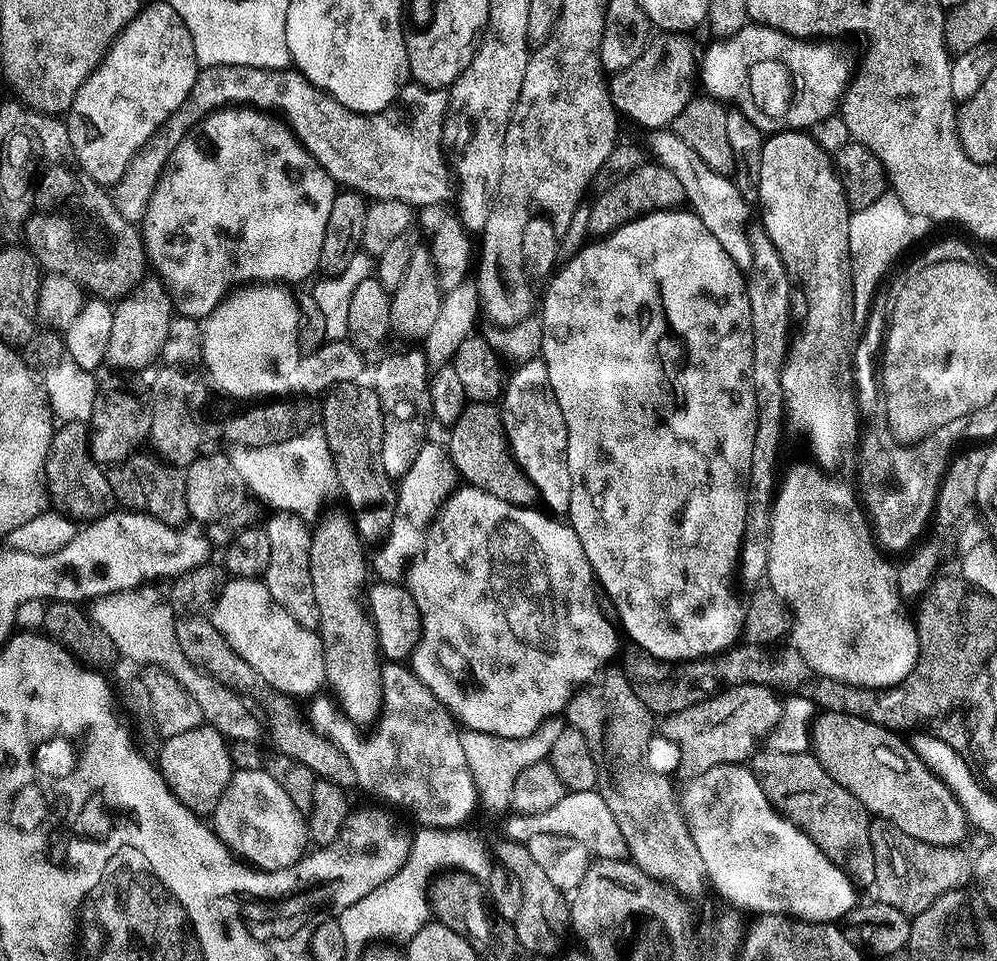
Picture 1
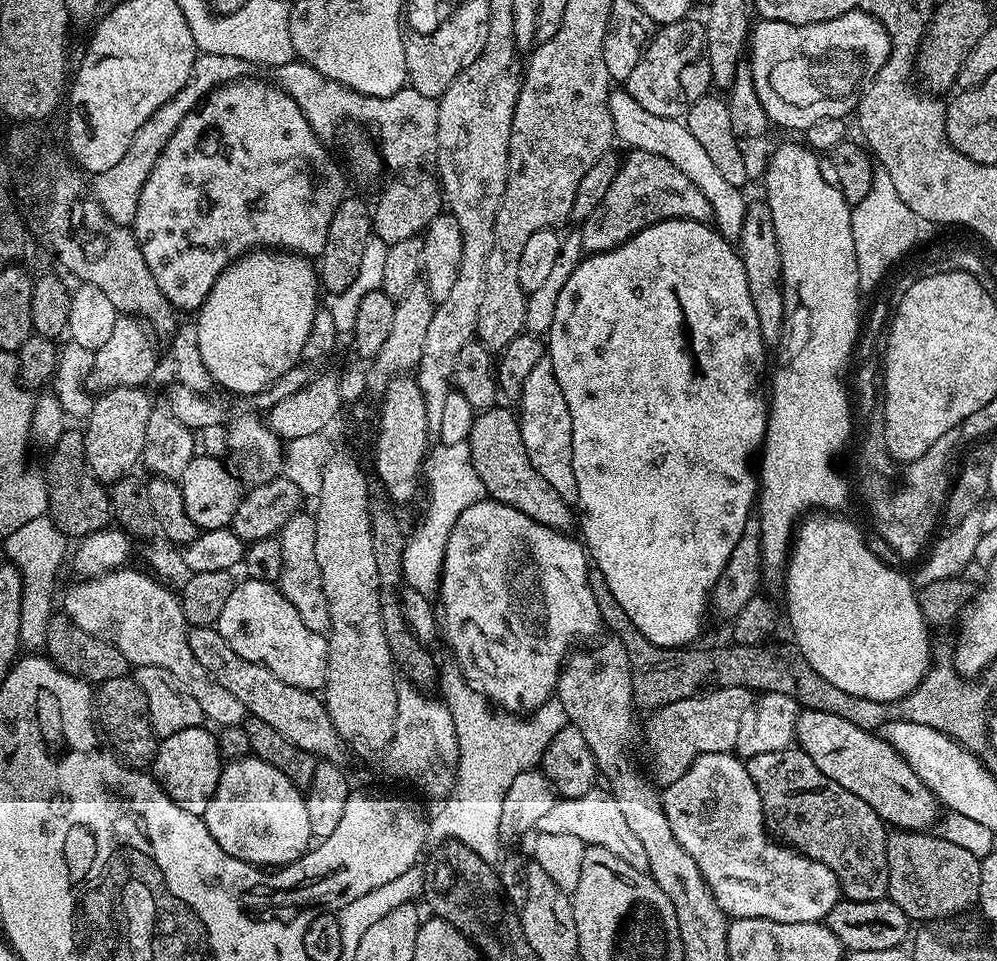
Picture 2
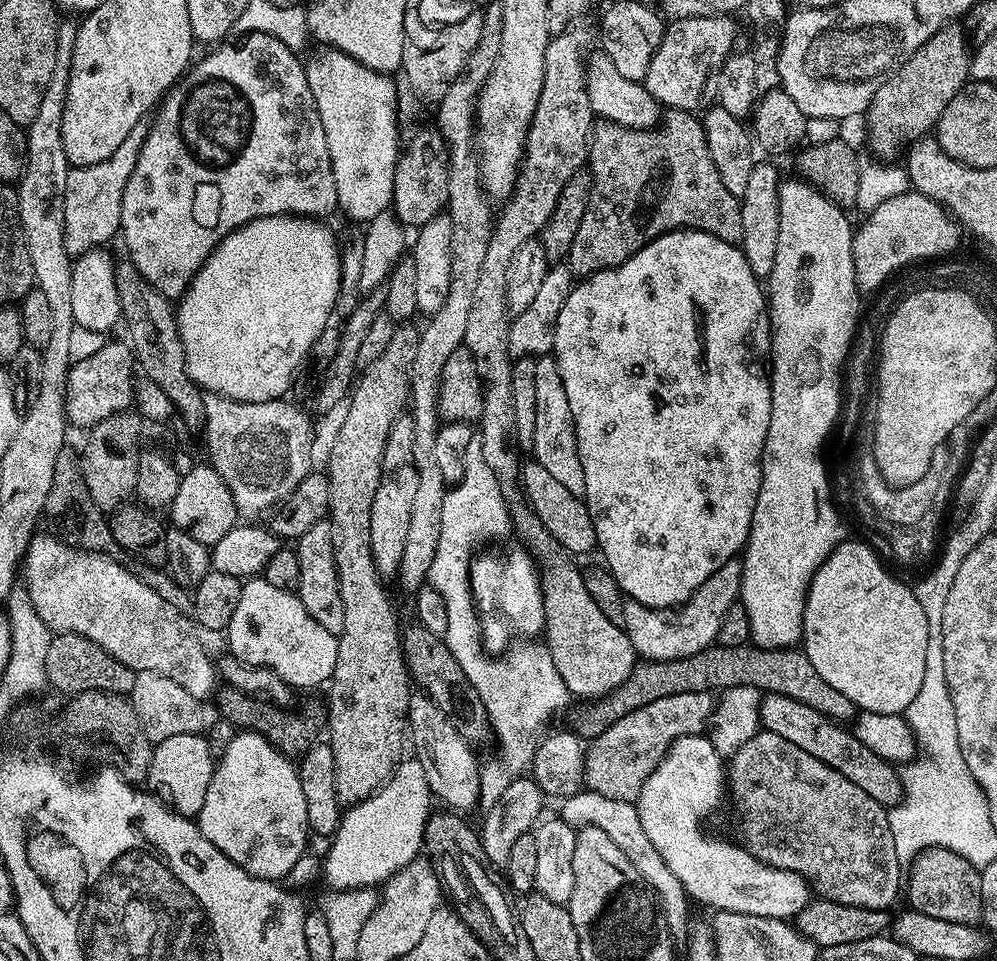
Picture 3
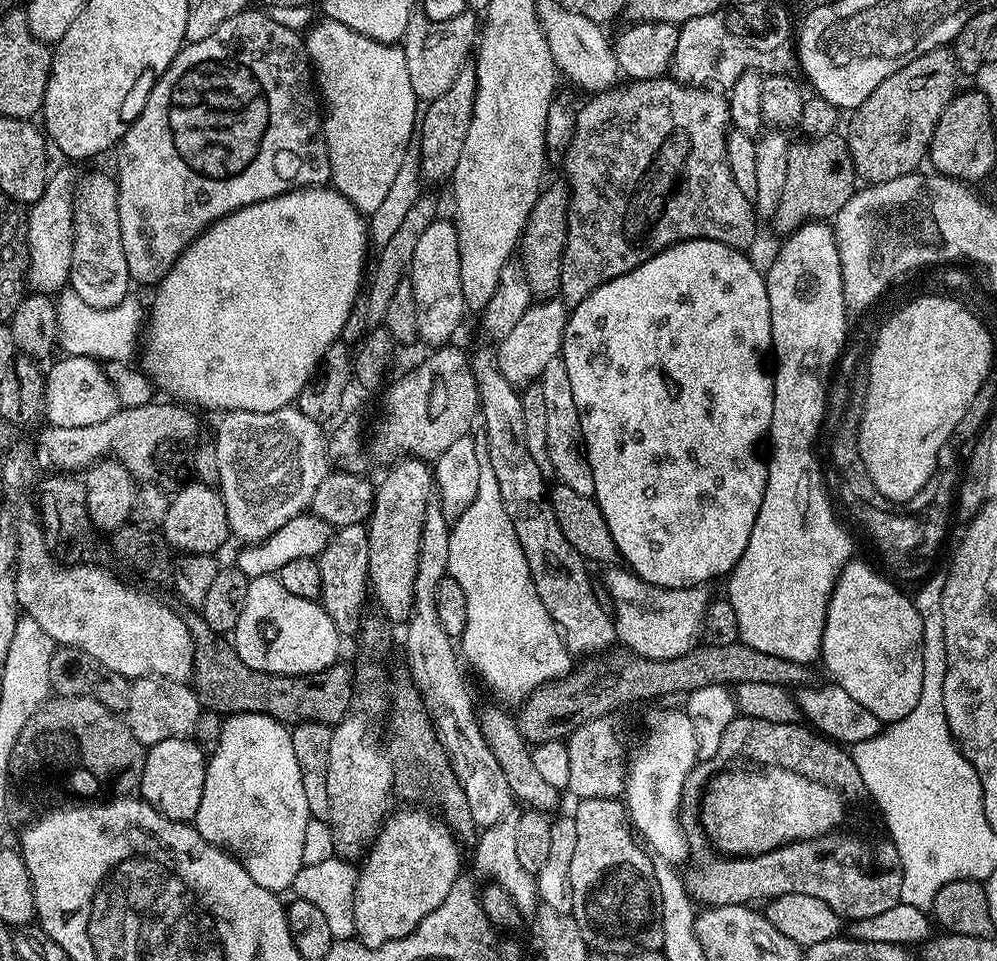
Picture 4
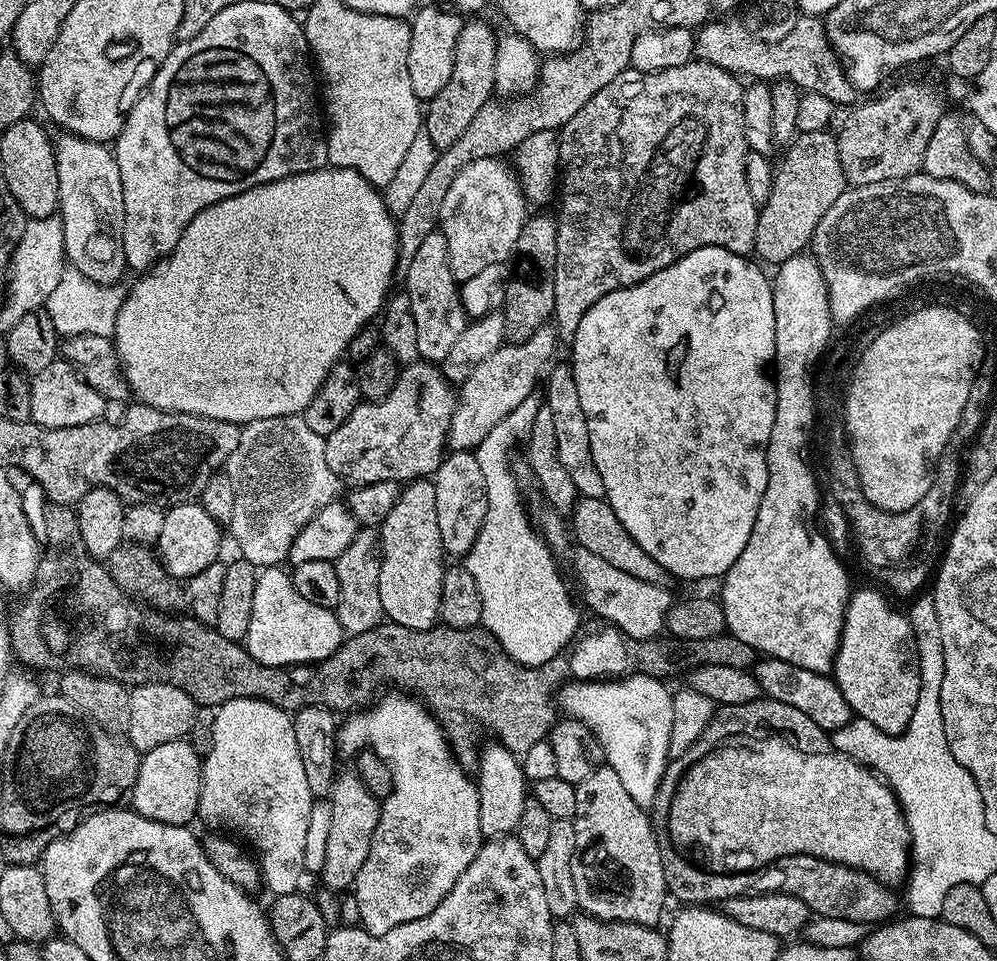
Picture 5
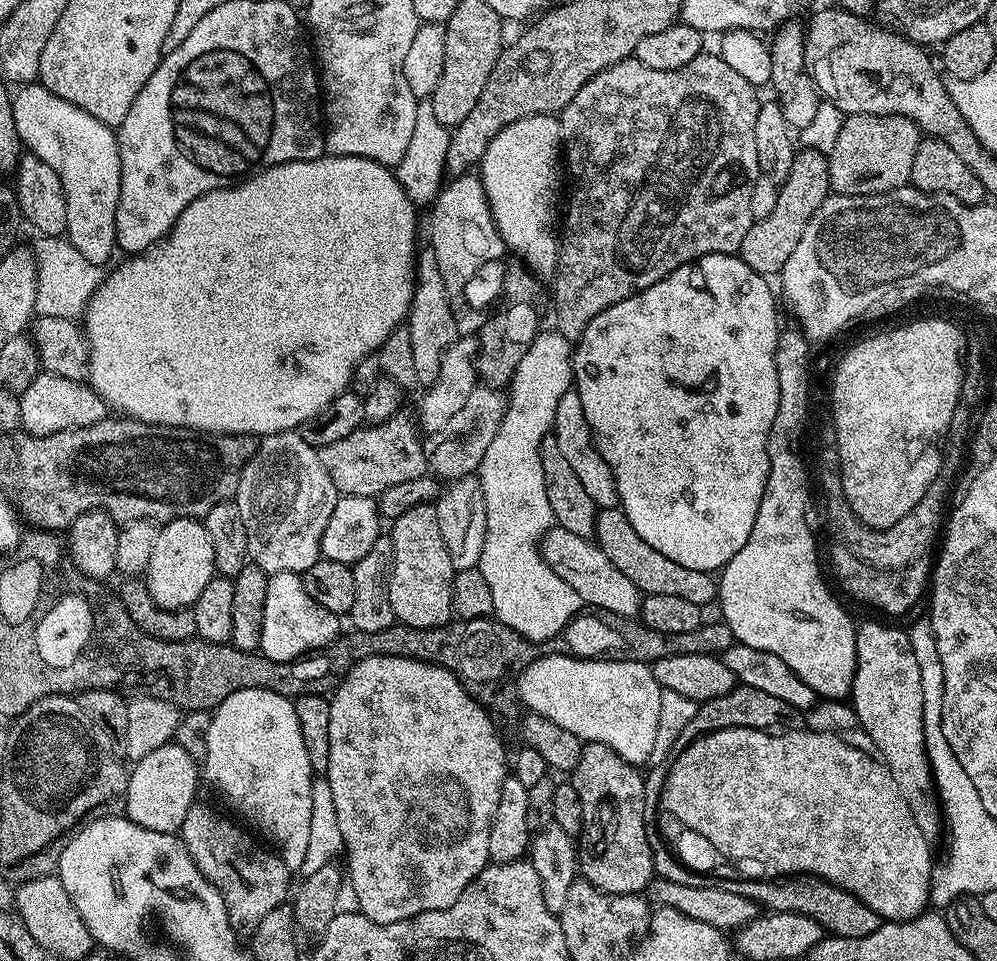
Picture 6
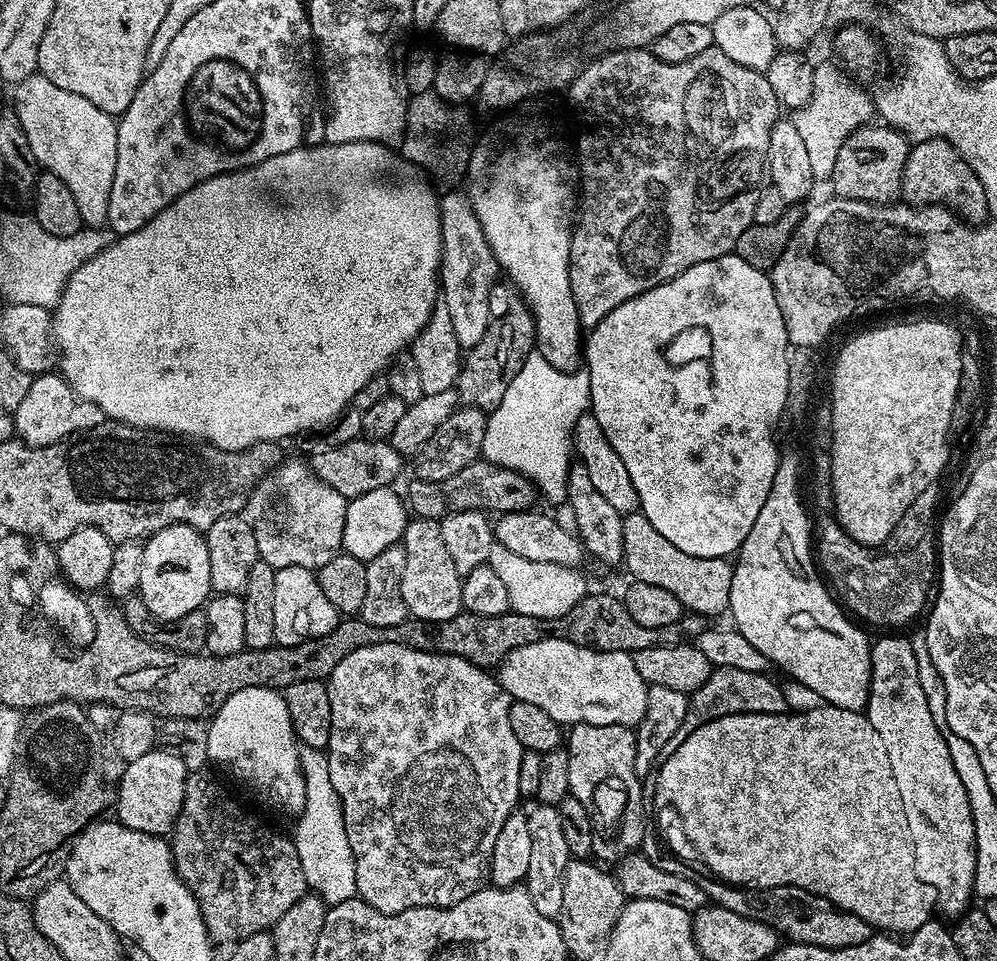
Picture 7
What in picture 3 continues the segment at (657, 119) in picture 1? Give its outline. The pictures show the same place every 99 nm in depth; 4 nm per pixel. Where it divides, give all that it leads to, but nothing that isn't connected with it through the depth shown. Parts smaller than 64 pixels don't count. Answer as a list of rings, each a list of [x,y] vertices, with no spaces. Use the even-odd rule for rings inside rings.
[[[707,16],[706,18],[682,18],[673,20],[665,27],[664,37],[650,62],[650,70],[646,70],[646,78],[642,81],[645,90],[653,96],[665,109],[678,112],[695,113],[696,107],[704,100],[704,91],[709,91],[710,76],[723,66],[723,62],[734,51],[736,40],[735,19],[732,16]]]

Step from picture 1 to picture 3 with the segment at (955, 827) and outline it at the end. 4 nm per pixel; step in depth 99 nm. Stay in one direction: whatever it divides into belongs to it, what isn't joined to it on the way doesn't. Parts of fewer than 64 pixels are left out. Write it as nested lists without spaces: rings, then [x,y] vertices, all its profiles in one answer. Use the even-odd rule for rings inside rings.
[[[767,693],[760,701],[760,720],[767,731],[778,734],[778,738],[786,738],[786,742],[794,742],[798,750],[806,750],[806,754],[814,754],[820,762],[826,762],[834,770],[838,770],[846,778],[850,778],[856,786],[862,786],[874,802],[891,806],[900,802],[904,788],[900,785],[900,772],[889,761],[884,760],[874,750],[870,750],[843,723],[831,720],[818,710],[806,706],[806,702],[794,702],[794,698],[782,694]]]

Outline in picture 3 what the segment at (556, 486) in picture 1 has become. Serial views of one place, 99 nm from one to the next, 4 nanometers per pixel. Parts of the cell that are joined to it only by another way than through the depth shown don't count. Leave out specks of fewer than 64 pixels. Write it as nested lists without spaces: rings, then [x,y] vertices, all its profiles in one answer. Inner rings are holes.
[[[549,354],[536,360],[534,388],[538,394],[538,410],[534,418],[534,446],[531,455],[535,463],[547,470],[570,494],[584,495],[586,474],[582,474],[582,462],[578,458],[576,427],[570,414],[570,402],[566,398],[566,386],[562,386],[562,374],[558,374],[555,355]]]

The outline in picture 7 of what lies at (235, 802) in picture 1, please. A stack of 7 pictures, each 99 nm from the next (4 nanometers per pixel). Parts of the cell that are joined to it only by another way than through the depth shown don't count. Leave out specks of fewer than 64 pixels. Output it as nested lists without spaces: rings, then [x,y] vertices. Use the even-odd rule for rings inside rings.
[[[250,686],[230,694],[208,724],[208,758],[213,765],[229,768],[248,788],[269,800],[291,818],[304,810],[305,782],[300,769],[301,745],[290,722],[283,695],[274,688]]]

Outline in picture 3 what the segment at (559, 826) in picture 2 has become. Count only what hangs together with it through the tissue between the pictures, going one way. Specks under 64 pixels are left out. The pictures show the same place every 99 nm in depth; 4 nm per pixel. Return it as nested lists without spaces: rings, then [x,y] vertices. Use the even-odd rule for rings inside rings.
[[[581,790],[578,794],[567,797],[561,804],[564,805],[558,812],[559,819],[564,820],[572,828],[579,830],[586,826],[598,826],[600,830],[606,830],[606,834],[610,834],[610,839],[616,843],[618,850],[622,850],[622,854],[626,854],[626,858],[634,862],[634,866],[642,874],[644,881],[656,892],[656,899],[659,907],[664,909],[666,924],[673,940],[687,941],[694,923],[692,912],[688,909],[688,904],[690,905],[688,891],[682,886],[682,882],[678,882],[678,878],[674,878],[670,866],[662,862],[662,854],[654,850],[654,842],[646,838],[646,830],[642,830],[636,804],[630,800],[606,798],[602,794],[587,790]]]

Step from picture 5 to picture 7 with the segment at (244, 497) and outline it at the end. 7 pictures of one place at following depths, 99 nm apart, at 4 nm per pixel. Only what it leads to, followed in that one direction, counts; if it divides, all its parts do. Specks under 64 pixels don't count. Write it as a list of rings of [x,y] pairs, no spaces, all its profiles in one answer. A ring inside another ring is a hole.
[[[285,458],[274,470],[267,472],[256,484],[246,505],[246,519],[254,530],[254,542],[258,542],[258,554],[274,569],[286,566],[302,566],[313,570],[326,566],[330,558],[341,555],[344,546],[344,527],[348,501],[338,490],[326,486],[316,477],[307,463]]]

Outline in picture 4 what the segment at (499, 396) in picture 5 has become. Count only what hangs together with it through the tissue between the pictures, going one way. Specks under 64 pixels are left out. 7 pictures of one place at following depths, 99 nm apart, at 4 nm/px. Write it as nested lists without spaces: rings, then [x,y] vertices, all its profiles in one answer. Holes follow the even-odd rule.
[[[553,298],[533,303],[506,338],[497,343],[495,354],[499,369],[506,376],[506,380],[517,388],[535,383],[551,358],[561,355],[563,351],[569,311],[559,300]]]

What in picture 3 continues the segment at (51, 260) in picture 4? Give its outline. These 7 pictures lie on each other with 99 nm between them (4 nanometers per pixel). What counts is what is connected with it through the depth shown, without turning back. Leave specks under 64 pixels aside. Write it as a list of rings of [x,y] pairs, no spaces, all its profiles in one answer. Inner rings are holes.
[[[144,122],[134,126],[134,130],[126,134],[126,142],[102,162],[69,167],[64,195],[64,245],[68,256],[75,258],[91,248],[107,245],[107,240],[117,239],[122,218],[122,194],[126,182],[130,182],[130,174],[134,174],[148,129],[149,125]]]

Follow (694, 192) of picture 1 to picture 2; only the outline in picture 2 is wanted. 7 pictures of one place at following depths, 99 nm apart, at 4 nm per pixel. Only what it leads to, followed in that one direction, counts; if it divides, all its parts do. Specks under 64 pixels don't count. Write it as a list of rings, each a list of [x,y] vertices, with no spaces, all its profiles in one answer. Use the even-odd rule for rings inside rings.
[[[626,90],[609,91],[608,105],[610,106],[610,118],[612,119],[612,131],[615,139],[624,144],[629,144],[629,149],[638,152],[649,152],[658,154],[666,158],[668,162],[674,162],[682,174],[686,174],[702,194],[706,194],[706,202],[710,202],[712,215],[714,217],[714,227],[725,240],[736,242],[740,239],[742,222],[748,209],[744,192],[741,189],[730,186],[726,178],[722,178],[722,173],[714,167],[714,162],[706,155],[706,149],[690,134],[687,123],[683,119],[670,116],[659,116],[650,114]]]

